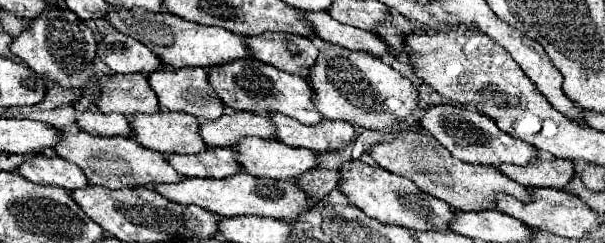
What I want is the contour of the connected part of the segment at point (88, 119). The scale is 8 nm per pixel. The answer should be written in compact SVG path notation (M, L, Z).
M77 112L75 122L93 136L131 136L129 120L123 114L103 114L103 112Z

